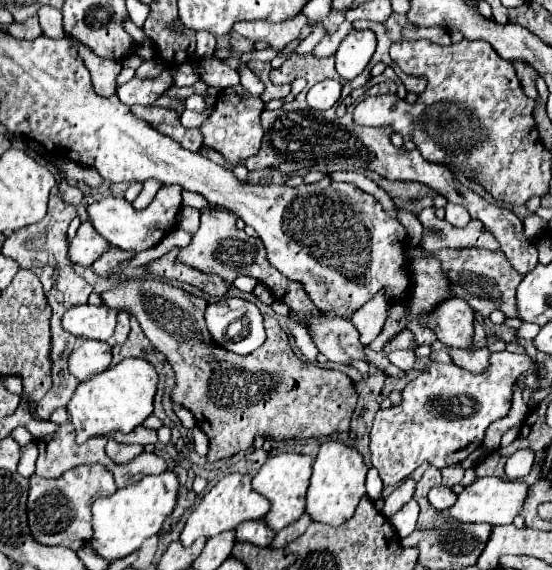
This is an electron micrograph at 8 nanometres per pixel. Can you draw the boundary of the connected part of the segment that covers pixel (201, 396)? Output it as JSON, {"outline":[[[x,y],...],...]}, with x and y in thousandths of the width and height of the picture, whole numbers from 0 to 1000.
{"outline":[[[254,489],[181,521],[203,542],[243,549],[272,602],[301,623],[319,651],[312,704],[348,721],[359,749],[377,763],[380,791],[373,805],[380,812],[457,784],[464,760],[511,774],[591,767],[634,753],[649,704],[641,668],[620,651],[587,647],[536,626],[522,605],[522,588],[496,556],[482,553],[478,560],[482,598],[460,619],[431,626],[380,598],[370,560],[373,525],[326,504]]]}

